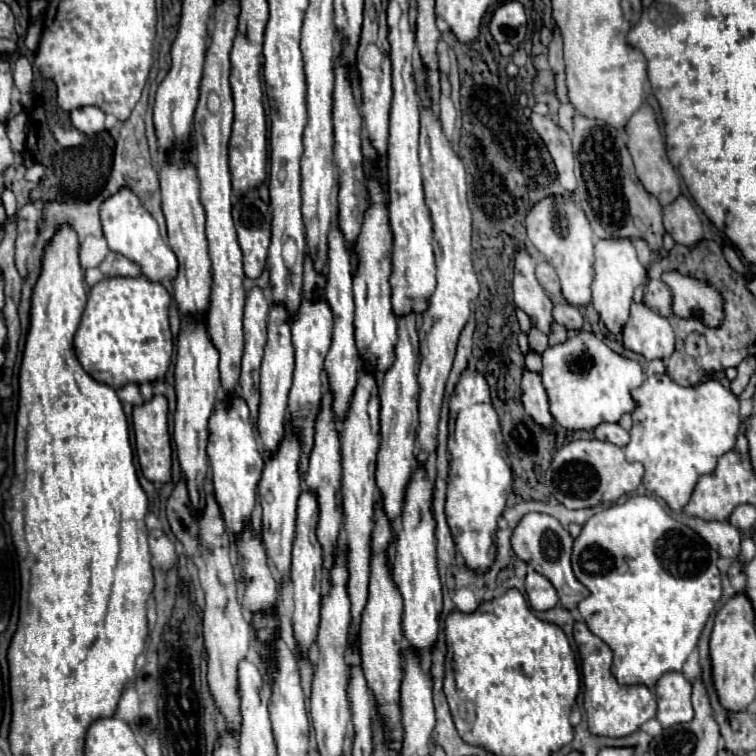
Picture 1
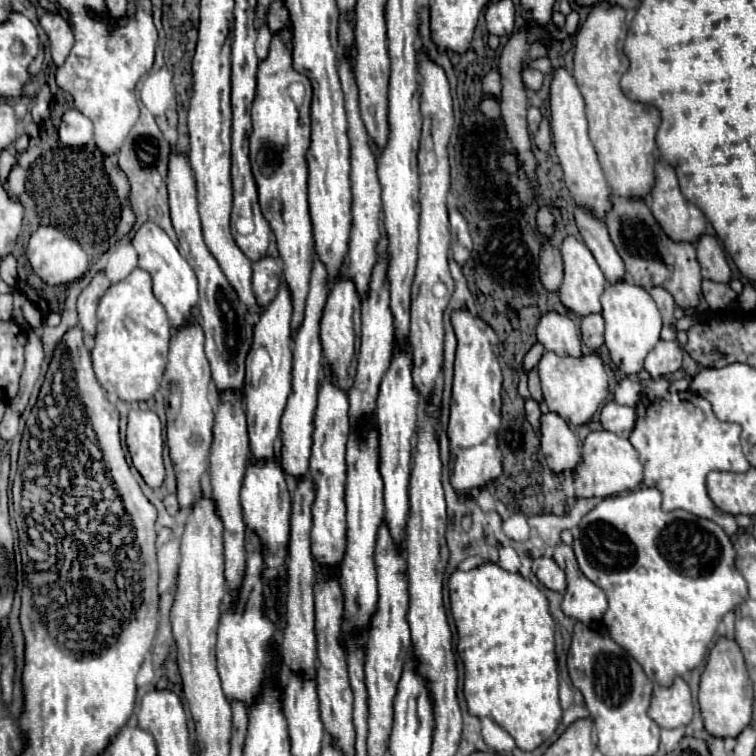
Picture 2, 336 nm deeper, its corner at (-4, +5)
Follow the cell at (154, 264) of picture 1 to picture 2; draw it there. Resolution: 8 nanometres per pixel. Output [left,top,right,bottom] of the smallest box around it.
[132,222,198,328]

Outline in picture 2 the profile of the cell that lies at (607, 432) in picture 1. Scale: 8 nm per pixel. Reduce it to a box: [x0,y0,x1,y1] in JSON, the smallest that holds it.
[600,400,636,438]

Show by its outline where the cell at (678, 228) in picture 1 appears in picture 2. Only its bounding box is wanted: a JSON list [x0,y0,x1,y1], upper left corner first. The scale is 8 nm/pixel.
[696,234,732,282]

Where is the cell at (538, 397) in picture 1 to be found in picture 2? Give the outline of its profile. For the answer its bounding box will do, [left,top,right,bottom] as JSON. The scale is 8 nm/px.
[540,412,580,472]

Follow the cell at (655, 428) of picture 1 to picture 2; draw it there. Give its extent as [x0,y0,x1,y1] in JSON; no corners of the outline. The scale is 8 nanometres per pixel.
[630,378,750,536]

